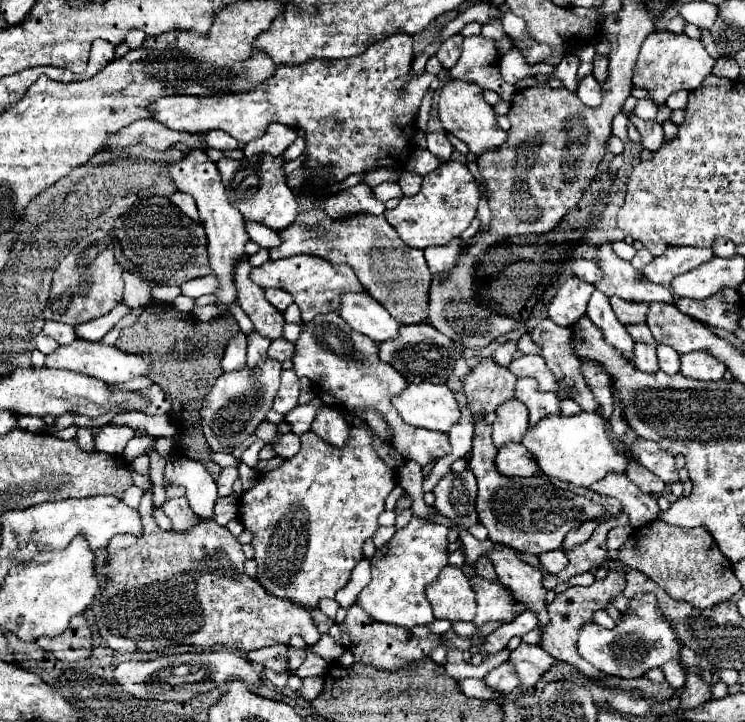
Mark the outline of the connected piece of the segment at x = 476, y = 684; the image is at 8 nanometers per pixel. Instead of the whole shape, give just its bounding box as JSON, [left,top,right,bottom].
[459,678,493,700]

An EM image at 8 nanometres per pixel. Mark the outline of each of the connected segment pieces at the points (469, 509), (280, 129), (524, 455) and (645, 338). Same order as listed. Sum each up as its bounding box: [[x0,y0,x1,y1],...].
[[433,470,479,528],[243,124,297,156],[495,444,539,476],[627,324,655,344]]

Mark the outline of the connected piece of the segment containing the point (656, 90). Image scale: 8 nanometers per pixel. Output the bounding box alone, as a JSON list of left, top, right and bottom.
[633,32,715,102]

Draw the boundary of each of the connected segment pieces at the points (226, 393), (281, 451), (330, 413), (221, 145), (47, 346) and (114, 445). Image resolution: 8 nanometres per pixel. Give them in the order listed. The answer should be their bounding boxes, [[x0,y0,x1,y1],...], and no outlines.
[[201,358,281,452],[273,432,301,459],[311,406,349,448],[205,130,237,150],[37,332,59,354],[97,426,135,456]]

